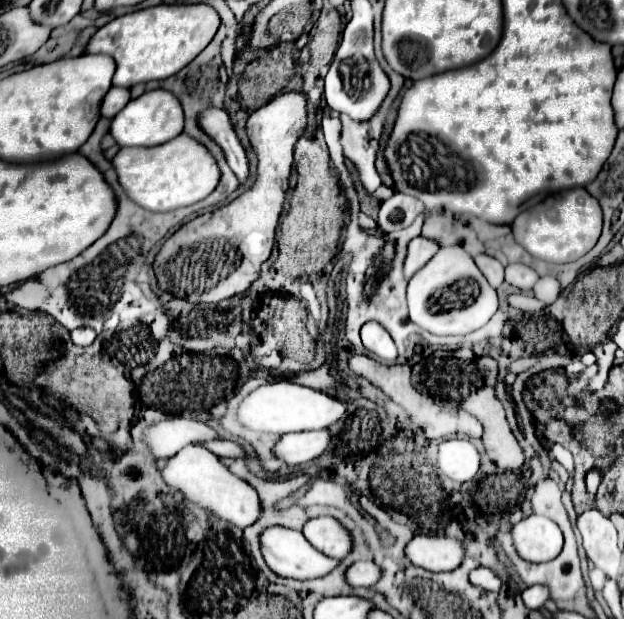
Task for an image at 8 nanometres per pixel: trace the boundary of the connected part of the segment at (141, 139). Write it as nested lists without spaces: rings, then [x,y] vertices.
[[[157,89],[147,91],[137,99],[131,99],[127,107],[117,113],[111,121],[109,133],[117,141],[119,147],[155,147],[163,145],[171,139],[175,139],[183,131],[183,111],[177,97],[173,97],[169,91]]]

